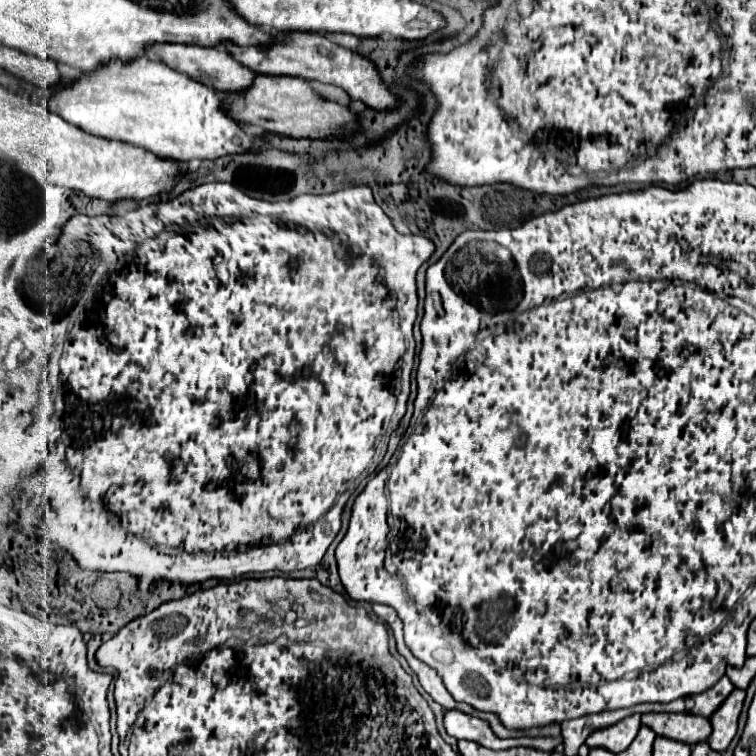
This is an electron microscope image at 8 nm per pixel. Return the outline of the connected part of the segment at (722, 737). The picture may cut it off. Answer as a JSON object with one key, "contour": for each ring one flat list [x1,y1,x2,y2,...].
{"contour":[[734,690,730,698,726,698,726,704,722,704,722,708,718,708,718,712,714,712,714,716,710,718,712,722,712,736,708,740,712,750,724,752,732,738,738,732,738,716,742,712,742,704,744,704,746,692,744,690]]}

